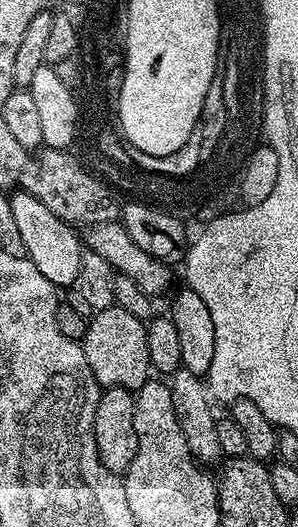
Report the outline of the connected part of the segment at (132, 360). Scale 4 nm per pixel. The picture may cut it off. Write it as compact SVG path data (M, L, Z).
M115 304L91 315L82 345L86 364L90 364L90 372L94 372L101 387L121 386L135 392L148 382L153 373L150 351L146 349L145 323Z

